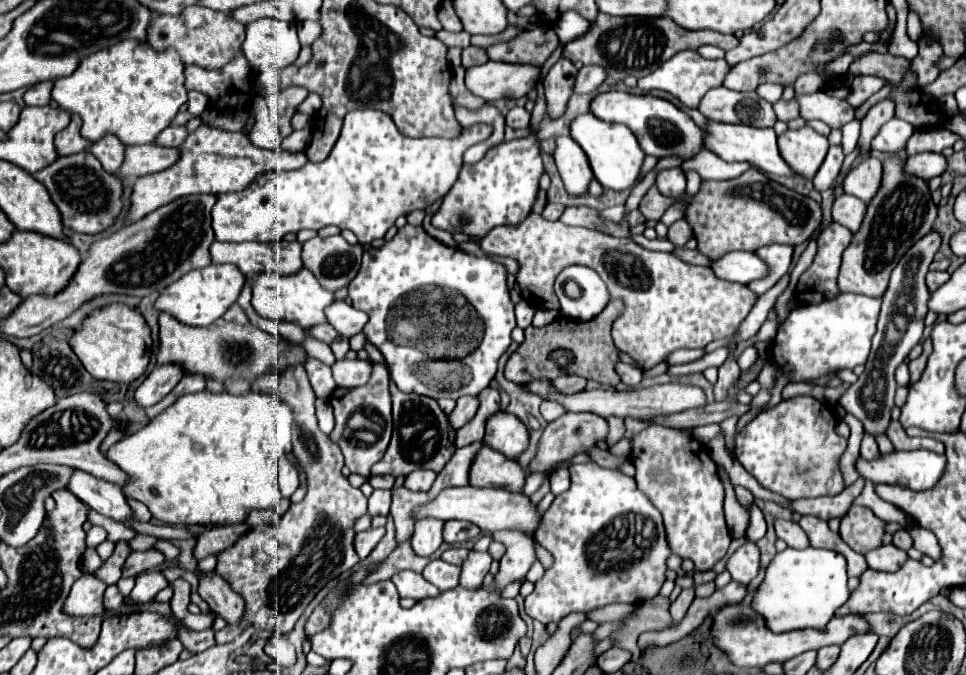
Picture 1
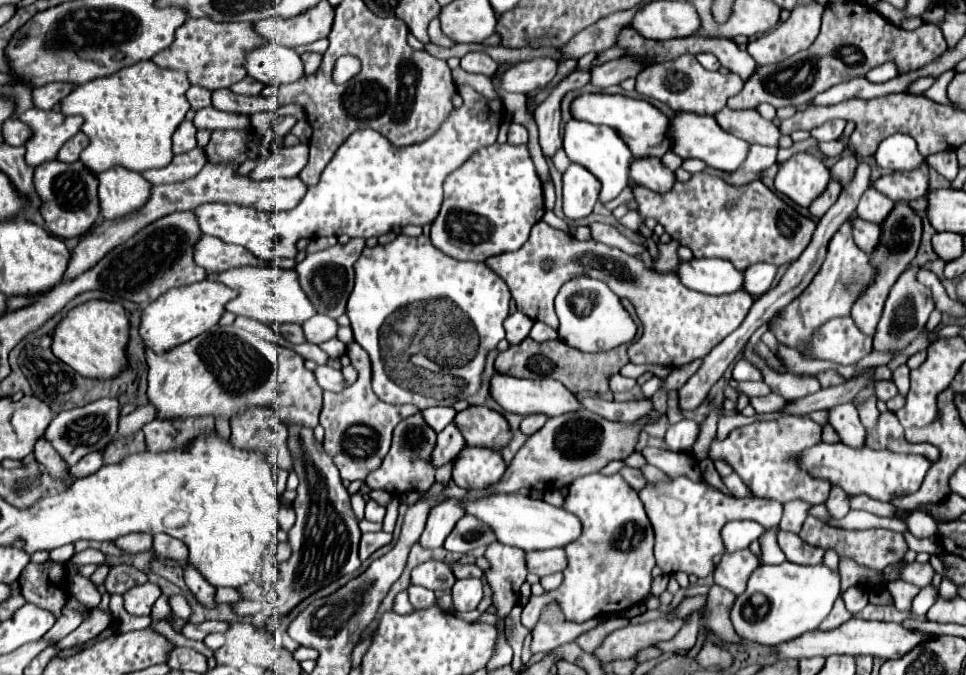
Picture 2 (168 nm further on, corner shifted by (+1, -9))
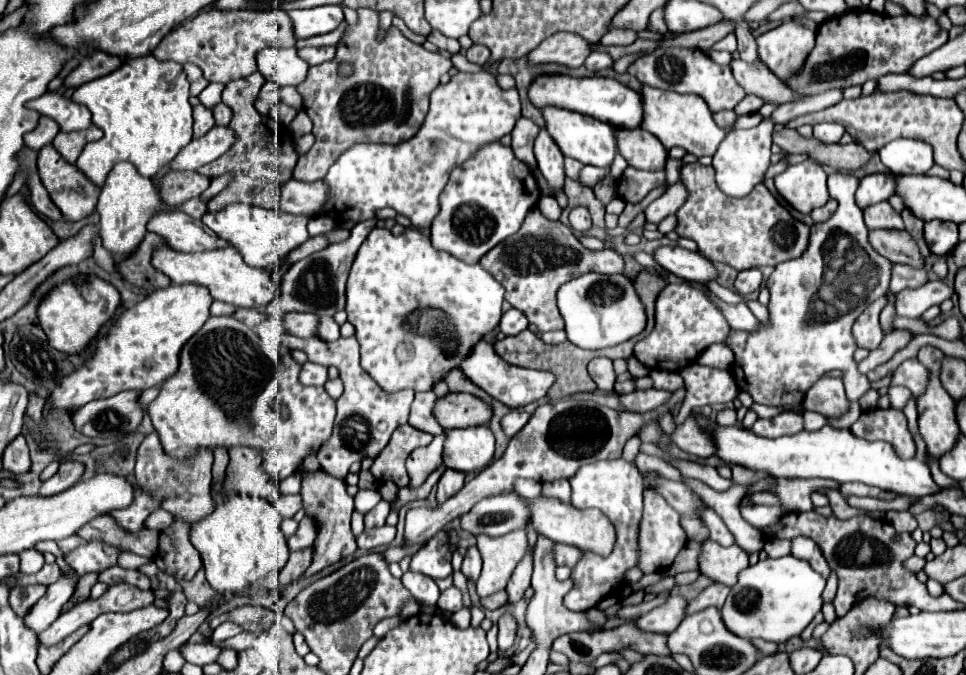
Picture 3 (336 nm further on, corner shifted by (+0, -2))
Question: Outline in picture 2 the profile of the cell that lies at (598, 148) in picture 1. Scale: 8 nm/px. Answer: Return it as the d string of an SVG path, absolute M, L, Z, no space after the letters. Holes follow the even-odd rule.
M571 119L565 125L563 149L565 149L567 157L573 163L583 165L585 169L589 169L601 181L599 201L605 203L605 201L615 199L629 185L629 167L631 167L633 155L631 155L627 143L621 139L621 135L615 129L603 127L603 125L593 125L593 123L587 123L587 121Z

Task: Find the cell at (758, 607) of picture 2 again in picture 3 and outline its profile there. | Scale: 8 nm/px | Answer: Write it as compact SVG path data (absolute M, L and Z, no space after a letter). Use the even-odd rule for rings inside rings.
M782 556L776 560L760 560L738 574L738 582L730 588L730 594L720 610L722 622L732 634L738 634L740 638L762 638L782 644L792 636L800 636L816 612L820 612L824 586L826 580L800 558Z

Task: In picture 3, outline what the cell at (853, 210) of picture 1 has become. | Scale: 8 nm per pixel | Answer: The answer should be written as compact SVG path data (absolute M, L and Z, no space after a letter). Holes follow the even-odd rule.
M870 230L868 240L874 246L874 250L888 258L890 262L908 264L912 268L924 268L924 258L918 250L918 244L908 232Z

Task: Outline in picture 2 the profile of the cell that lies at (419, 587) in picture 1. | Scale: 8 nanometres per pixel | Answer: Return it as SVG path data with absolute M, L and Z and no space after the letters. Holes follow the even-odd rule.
M409 585L407 593L409 593L409 601L415 609L427 609L435 603L435 593L431 589L425 589L419 585Z

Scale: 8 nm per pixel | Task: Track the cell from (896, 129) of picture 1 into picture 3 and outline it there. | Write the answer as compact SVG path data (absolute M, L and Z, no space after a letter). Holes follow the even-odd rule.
M896 138L880 148L882 164L896 176L926 174L934 166L932 146L912 138Z

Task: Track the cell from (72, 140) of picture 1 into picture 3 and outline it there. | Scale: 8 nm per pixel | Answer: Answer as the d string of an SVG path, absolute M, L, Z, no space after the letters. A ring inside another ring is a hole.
M90 126L86 130L78 130L78 132L60 132L56 138L54 138L54 148L62 154L62 158L70 164L76 162L76 158L80 156L80 152L84 150L84 146L88 142L94 142L102 138L102 130L96 128L96 126Z

